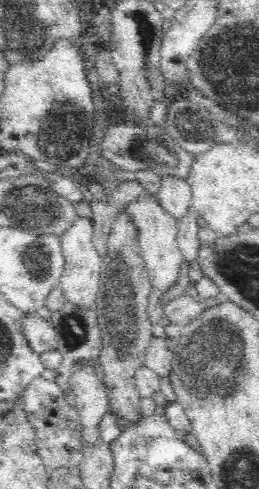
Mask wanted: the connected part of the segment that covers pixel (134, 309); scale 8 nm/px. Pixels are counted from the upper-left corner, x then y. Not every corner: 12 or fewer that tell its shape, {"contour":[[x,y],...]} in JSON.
{"contour":[[132,217],[108,236],[98,358],[121,429],[144,418],[134,376],[153,338]]}

